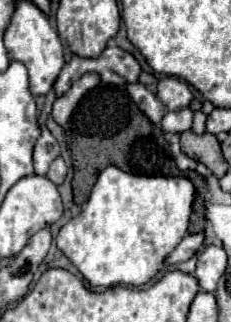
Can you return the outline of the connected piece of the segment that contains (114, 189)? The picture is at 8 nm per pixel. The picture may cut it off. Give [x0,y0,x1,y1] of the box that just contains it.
[57,165,195,287]

